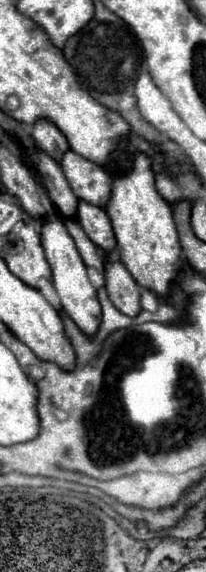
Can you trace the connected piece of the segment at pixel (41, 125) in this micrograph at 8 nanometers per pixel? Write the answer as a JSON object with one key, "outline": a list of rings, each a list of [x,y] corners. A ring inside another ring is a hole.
{"outline":[[[38,119],[32,125],[32,137],[34,137],[36,147],[52,155],[56,161],[60,161],[60,149],[68,149],[68,141],[64,133],[48,119]]]}

